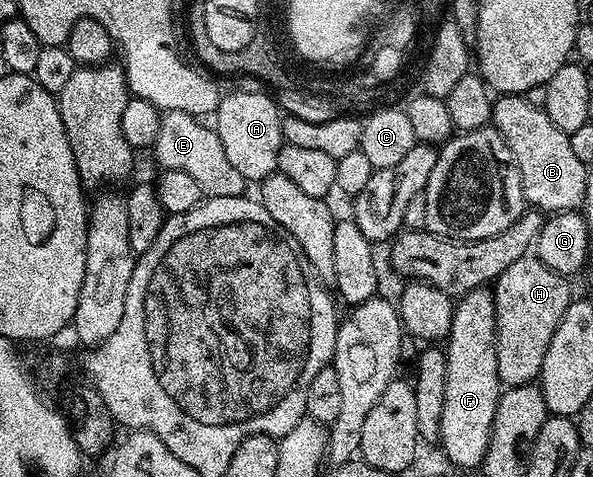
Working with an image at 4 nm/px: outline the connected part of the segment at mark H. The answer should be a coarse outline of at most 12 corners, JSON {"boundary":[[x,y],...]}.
{"boundary":[[533,255],[491,292],[502,386],[540,378],[568,283]]}

